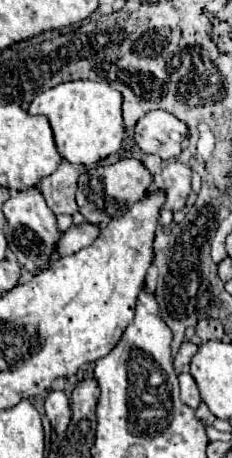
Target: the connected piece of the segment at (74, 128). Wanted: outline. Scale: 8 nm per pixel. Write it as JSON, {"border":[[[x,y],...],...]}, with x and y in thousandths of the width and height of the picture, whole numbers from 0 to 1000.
{"border":[[[289,177],[220,190],[134,221],[134,251],[194,251],[220,269],[246,330],[297,356],[409,360],[418,352],[496,338],[522,325],[539,299],[539,273],[522,251],[530,207],[427,177]]]}

